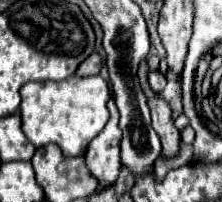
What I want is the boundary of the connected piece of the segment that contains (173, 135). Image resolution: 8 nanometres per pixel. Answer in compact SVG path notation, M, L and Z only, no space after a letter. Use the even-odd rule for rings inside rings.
M143 61L141 63L141 69L139 69L139 79L141 79L141 87L147 95L147 101L149 101L149 107L151 107L151 121L153 121L153 129L155 133L159 135L161 139L161 155L165 159L173 159L179 155L179 147L181 147L181 137L179 137L179 131L177 127L173 125L173 119L171 119L171 109L167 105L167 101L153 93L149 83L147 83L147 63Z

